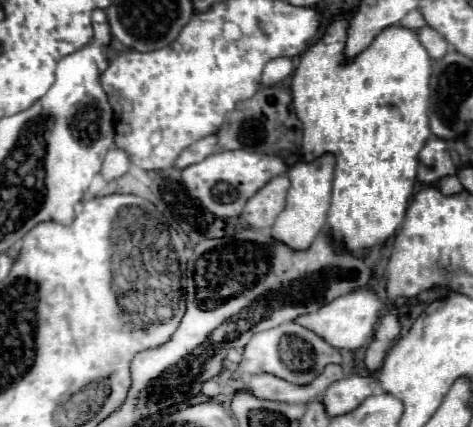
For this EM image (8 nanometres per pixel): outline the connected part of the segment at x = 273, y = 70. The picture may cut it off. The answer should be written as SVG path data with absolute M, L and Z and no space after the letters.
M288 57L272 59L262 71L262 85L266 85L266 87L268 85L276 85L282 79L286 79L292 71L294 71L294 67L292 67L292 61Z

